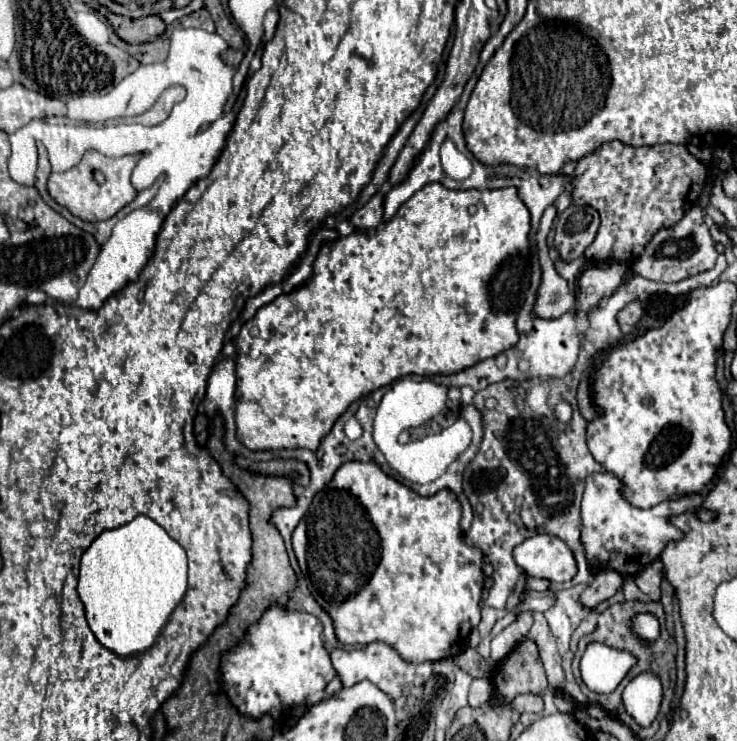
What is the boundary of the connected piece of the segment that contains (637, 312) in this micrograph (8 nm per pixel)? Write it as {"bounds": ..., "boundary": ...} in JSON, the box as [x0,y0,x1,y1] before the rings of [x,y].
{"bounds":[617,302,641,324],"boundary":[[[631,302],[627,304],[623,310],[619,310],[617,314],[617,322],[619,324],[637,324],[641,318],[641,304],[639,302]]]}

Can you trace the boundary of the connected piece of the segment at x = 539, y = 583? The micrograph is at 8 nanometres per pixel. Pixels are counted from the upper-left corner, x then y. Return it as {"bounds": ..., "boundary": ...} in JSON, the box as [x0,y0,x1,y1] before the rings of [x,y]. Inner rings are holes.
{"bounds":[520,577,550,601],"boundary":[[[528,577],[526,582],[526,587],[524,591],[521,592],[520,601],[525,599],[526,590],[535,590],[535,591],[545,591],[550,587],[550,582],[545,579],[538,579],[533,577]]]}

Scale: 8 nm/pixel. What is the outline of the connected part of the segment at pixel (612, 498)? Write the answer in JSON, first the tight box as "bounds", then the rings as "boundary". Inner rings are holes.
{"bounds":[581,472,711,576],"boundary":[[[597,472],[595,476],[589,476],[585,482],[585,494],[581,504],[583,516],[581,540],[585,544],[587,560],[599,568],[609,568],[625,576],[633,576],[635,572],[645,568],[651,560],[655,560],[667,546],[667,542],[683,538],[683,532],[679,532],[679,528],[667,522],[669,516],[697,511],[700,520],[711,520],[709,511],[701,508],[703,499],[699,494],[683,496],[679,500],[665,500],[649,510],[641,510],[627,504],[627,500],[623,500],[623,496],[619,494],[619,488],[621,482],[609,472]]]}

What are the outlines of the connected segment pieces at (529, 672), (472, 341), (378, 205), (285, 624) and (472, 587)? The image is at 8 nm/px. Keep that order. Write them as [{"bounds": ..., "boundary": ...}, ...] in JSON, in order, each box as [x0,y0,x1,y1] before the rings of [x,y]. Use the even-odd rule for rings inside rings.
[{"bounds":[493,640,547,702],"boundary":[[[523,640],[499,664],[493,686],[505,702],[513,700],[517,694],[541,694],[547,688],[547,678],[531,640]]]},{"bounds":[235,182,531,450],"boundary":[[[433,182],[433,184],[423,186],[419,192],[415,192],[415,194],[397,210],[397,214],[395,214],[387,224],[383,224],[381,228],[375,230],[375,234],[369,234],[367,230],[355,230],[353,234],[349,234],[349,236],[345,236],[345,238],[337,238],[333,244],[329,242],[329,244],[321,246],[321,250],[319,250],[319,254],[317,254],[317,260],[315,260],[315,264],[313,264],[313,274],[311,274],[311,278],[309,278],[305,284],[301,284],[301,286],[297,286],[295,290],[291,290],[289,294],[281,294],[281,296],[275,298],[271,304],[263,306],[263,308],[255,314],[255,318],[241,328],[241,332],[239,332],[239,336],[237,336],[237,360],[235,360],[235,364],[237,364],[237,368],[235,368],[235,372],[237,372],[237,390],[235,390],[235,402],[237,402],[237,410],[235,410],[237,438],[239,438],[249,450],[283,450],[283,448],[309,448],[309,450],[315,450],[315,448],[319,446],[319,440],[333,428],[335,420],[349,408],[349,404],[355,402],[355,400],[359,400],[359,398],[365,398],[369,392],[373,392],[373,390],[377,390],[377,388],[381,388],[381,386],[387,386],[387,384],[391,384],[393,380],[397,380],[397,378],[401,378],[401,376],[407,376],[407,374],[433,376],[433,374],[459,372],[459,370],[463,370],[463,368],[469,368],[469,366],[485,360],[485,358],[493,358],[493,356],[497,356],[497,354],[513,348],[513,346],[517,344],[517,340],[519,340],[519,334],[517,334],[517,328],[515,328],[517,314],[519,314],[519,308],[523,306],[523,300],[525,300],[525,294],[527,294],[527,288],[529,288],[529,282],[531,282],[531,242],[529,242],[529,232],[531,232],[531,214],[529,214],[529,210],[527,210],[527,206],[523,204],[523,200],[519,198],[515,186],[497,188],[497,190],[449,190],[449,188],[445,188],[443,184]],[[251,326],[257,326],[257,328],[259,328],[259,334],[257,334],[255,338],[249,338],[249,328],[251,328]]]},{"bounds":[351,192,385,228],"boundary":[[[381,192],[373,194],[369,202],[351,216],[355,228],[377,228],[383,222],[383,202],[385,196]]]},{"bounds":[223,606,335,716],"boundary":[[[273,606],[253,624],[239,648],[223,656],[223,690],[247,716],[263,716],[273,708],[285,712],[299,704],[317,704],[325,698],[325,686],[335,678],[329,654],[321,638],[321,622],[291,608]]]},{"bounds":[293,462,483,662],"boundary":[[[345,462],[335,472],[333,480],[327,484],[327,488],[323,488],[313,498],[311,508],[307,510],[307,514],[301,518],[299,526],[295,528],[293,550],[295,550],[295,556],[299,560],[301,570],[307,572],[305,576],[309,580],[311,594],[333,618],[335,632],[337,632],[337,638],[341,644],[371,644],[375,640],[383,640],[391,648],[395,648],[405,660],[411,660],[411,662],[427,662],[427,660],[435,662],[435,660],[443,660],[443,658],[453,658],[463,648],[467,648],[469,632],[481,620],[481,606],[479,604],[481,604],[481,590],[483,590],[483,570],[481,570],[483,554],[479,548],[469,546],[463,540],[459,520],[461,520],[461,504],[451,490],[441,490],[433,496],[423,498],[417,492],[413,492],[411,488],[407,488],[405,484],[387,476],[377,462]],[[375,532],[379,538],[379,562],[377,562],[377,566],[375,566]]]}]

